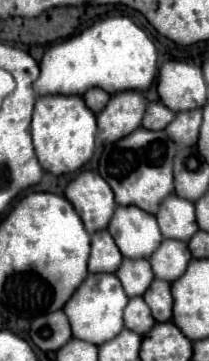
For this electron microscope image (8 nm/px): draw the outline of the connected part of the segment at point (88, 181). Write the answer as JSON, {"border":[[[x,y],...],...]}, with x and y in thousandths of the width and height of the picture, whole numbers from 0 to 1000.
{"border":[[[388,474],[311,518],[311,546],[359,568],[416,645],[502,634],[550,584],[541,529],[464,474]]]}

